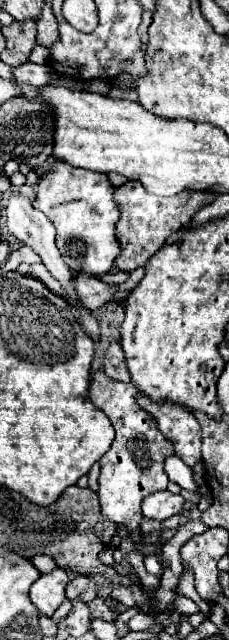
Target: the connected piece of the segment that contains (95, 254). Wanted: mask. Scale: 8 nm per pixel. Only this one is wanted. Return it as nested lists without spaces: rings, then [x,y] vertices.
[[[55,162],[41,178],[33,206],[41,210],[57,228],[57,246],[75,274],[103,276],[111,272],[115,258],[121,252],[115,236],[119,210],[113,202],[113,186],[105,174]]]

